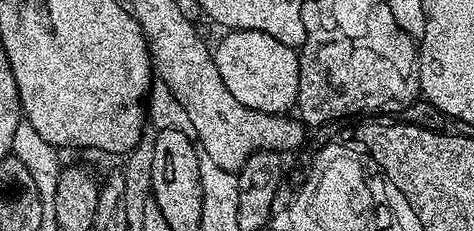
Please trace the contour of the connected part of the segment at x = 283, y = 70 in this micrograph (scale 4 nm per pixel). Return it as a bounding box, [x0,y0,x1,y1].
[214,29,300,114]

